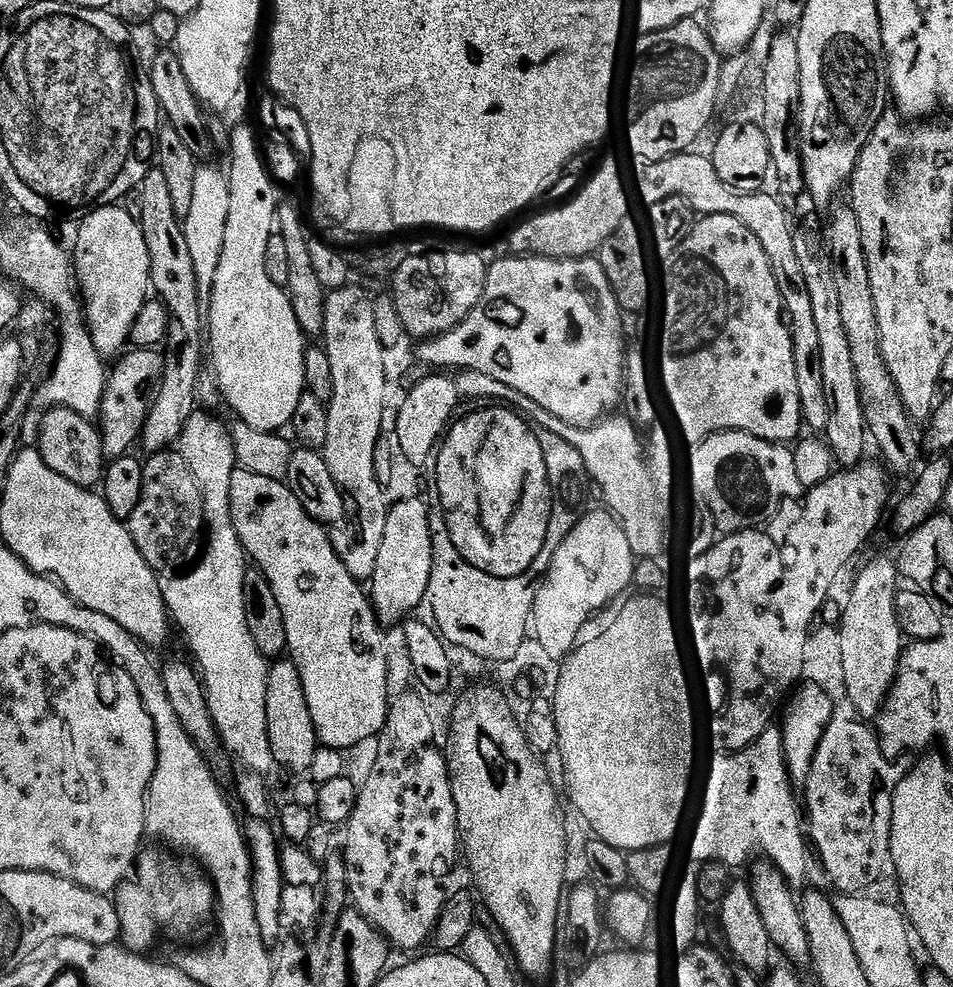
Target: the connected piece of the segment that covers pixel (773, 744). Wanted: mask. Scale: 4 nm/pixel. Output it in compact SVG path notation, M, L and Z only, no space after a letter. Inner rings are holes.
M773 726L759 736L754 743L748 748L743 748L741 752L725 752L716 754L716 757L708 764L708 773L704 776L704 789L700 792L700 805L696 808L696 817L692 820L692 829L688 832L688 852L693 861L709 860L712 864L729 864L732 868L740 868L744 863L747 865L755 852L761 852L765 861L771 862L780 869L780 873L786 877L789 884L799 886L808 876L808 852L810 856L810 844L806 839L806 828L802 823L802 808L796 805L796 796L794 793L794 785L787 772L786 754L783 750L783 734L779 727Z

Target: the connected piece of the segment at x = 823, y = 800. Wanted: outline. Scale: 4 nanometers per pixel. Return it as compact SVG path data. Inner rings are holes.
M849 716L833 717L814 754L806 783L806 828L835 891L864 894L890 864L892 796L898 771L880 748L877 733L863 719Z

